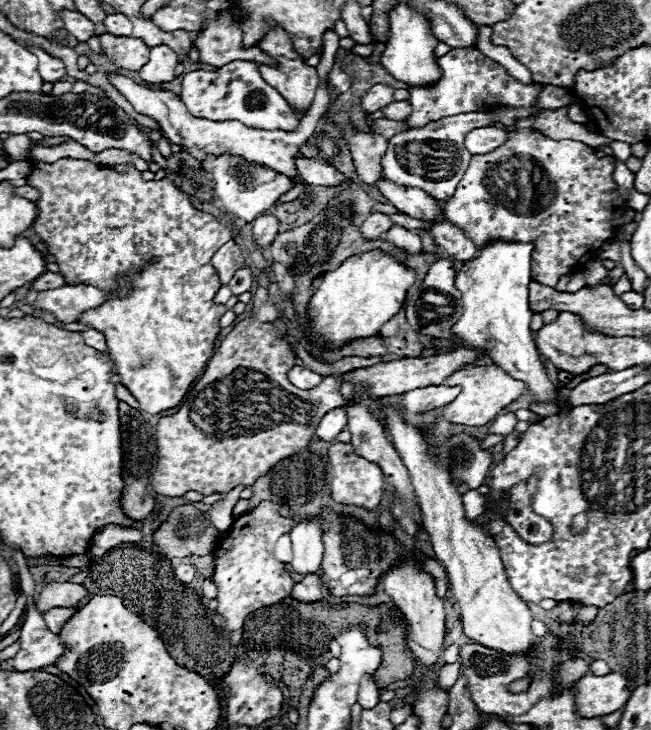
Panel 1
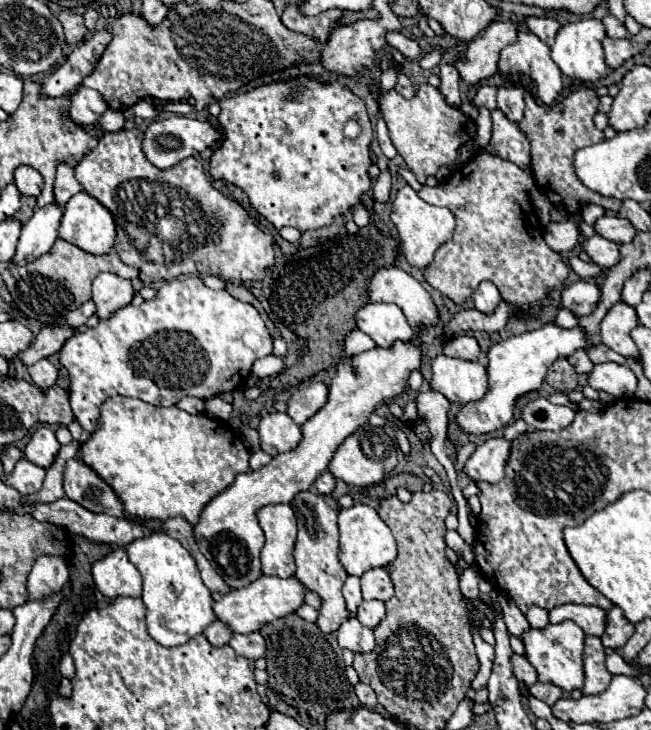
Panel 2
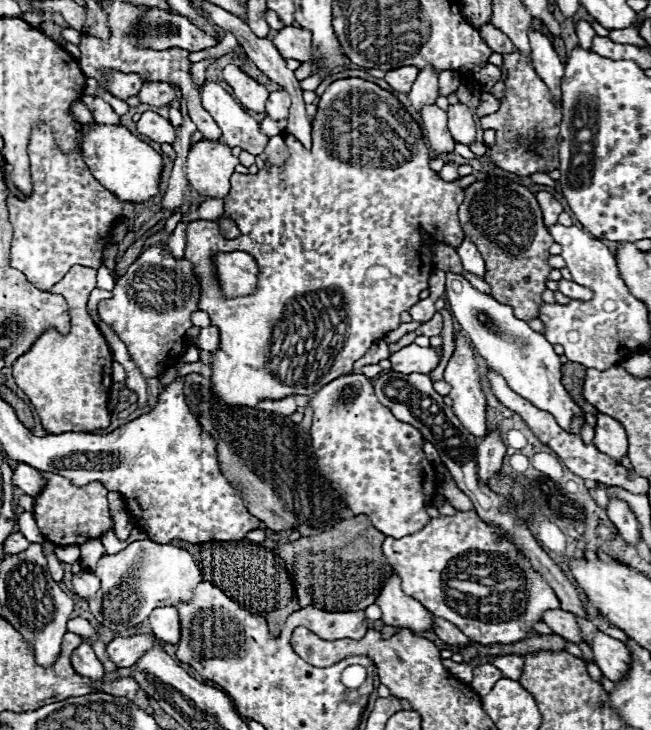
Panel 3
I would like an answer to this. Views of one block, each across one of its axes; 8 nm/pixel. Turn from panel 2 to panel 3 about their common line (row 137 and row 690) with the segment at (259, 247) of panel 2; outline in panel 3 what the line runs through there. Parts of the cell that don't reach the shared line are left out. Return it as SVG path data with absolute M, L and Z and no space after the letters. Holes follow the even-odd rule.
M118 678L118 680L112 680L112 682L104 682L102 692L112 694L112 696L126 696L128 700L136 702L142 710L152 714L148 698L146 698L146 692L142 692L142 688L132 678Z

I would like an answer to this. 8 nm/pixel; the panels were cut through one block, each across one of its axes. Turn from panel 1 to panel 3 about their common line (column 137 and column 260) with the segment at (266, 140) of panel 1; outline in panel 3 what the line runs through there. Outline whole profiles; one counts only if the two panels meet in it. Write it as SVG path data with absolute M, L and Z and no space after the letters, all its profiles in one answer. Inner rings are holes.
M228 64L222 70L222 76L232 86L236 98L240 100L240 104L244 108L254 110L254 112L264 112L264 104L268 100L268 90L264 84L260 84L254 78L250 78L248 74L244 74L236 64Z

